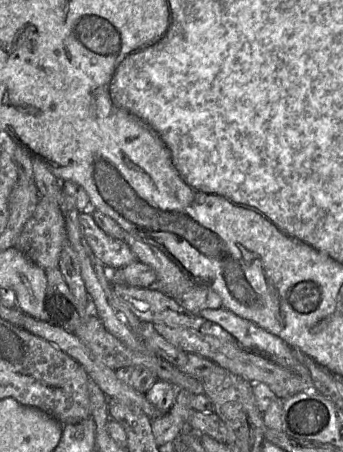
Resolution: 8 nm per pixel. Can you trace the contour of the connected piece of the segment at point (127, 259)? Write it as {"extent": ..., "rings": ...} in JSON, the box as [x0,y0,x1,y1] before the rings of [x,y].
{"extent":[79,210,138,269],"rings":[[[90,210],[80,213],[79,223],[85,240],[106,269],[119,269],[138,260],[125,241],[107,235],[98,227]]]}

